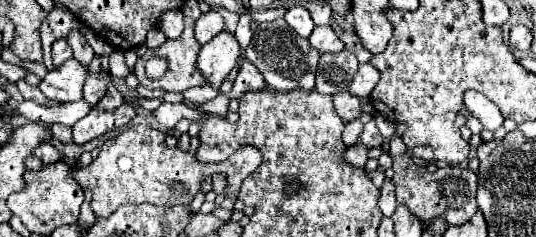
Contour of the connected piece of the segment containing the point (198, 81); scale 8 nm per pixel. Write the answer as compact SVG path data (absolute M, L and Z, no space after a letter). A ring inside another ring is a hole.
M184 16L182 36L176 40L166 40L156 50L146 50L146 54L138 58L134 66L134 74L144 88L164 88L168 92L184 92L192 86L210 86L208 80L200 72L196 72L198 50L200 50L200 44L194 38L194 20ZM152 56L164 56L168 60L168 72L160 80L154 80L154 82L150 82L144 74L144 64Z

